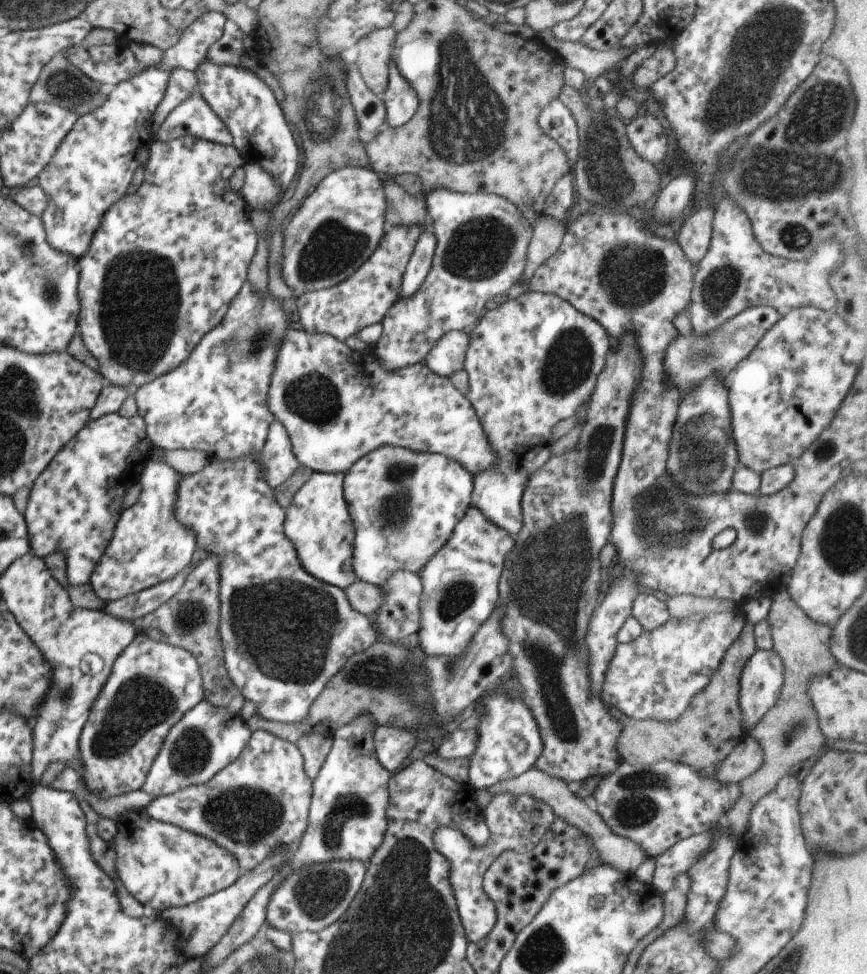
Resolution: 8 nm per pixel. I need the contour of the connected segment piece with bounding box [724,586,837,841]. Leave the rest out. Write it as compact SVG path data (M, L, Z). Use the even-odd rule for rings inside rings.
M784 586L771 598L766 623L772 638L772 649L778 654L784 666L783 682L779 698L766 710L752 726L748 735L753 737L762 748L762 765L745 780L739 783L740 795L734 805L727 810L724 823L738 841L749 827L749 813L753 805L768 792L776 782L796 769L805 758L815 758L822 748L824 736L818 727L817 715L808 695L808 682L813 677L829 674L837 666L830 653L832 629L825 623L811 620L787 594Z

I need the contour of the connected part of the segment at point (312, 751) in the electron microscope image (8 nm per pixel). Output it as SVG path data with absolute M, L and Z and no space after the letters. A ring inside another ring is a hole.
M319 733L306 734L295 742L295 746L301 753L305 774L313 780L329 752L331 746L330 737Z

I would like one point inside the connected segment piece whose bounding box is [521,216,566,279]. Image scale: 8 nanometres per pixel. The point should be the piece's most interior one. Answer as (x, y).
(546, 234)

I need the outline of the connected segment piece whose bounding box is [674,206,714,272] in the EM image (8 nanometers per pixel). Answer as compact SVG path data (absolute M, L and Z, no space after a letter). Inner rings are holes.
M714 206L697 209L676 228L674 239L690 260L693 272L707 250L713 215Z

